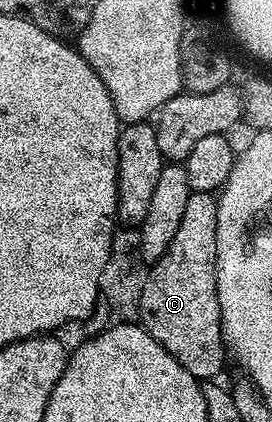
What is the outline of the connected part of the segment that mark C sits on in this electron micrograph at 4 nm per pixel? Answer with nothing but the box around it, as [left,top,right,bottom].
[138,192,228,382]

